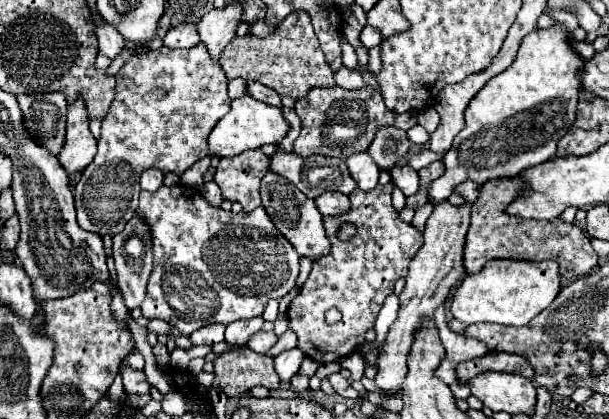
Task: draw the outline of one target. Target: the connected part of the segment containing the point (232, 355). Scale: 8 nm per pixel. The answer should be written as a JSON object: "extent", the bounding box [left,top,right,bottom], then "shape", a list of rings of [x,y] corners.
{"extent":[213,346,281,396],"shape":[[[247,346],[233,348],[227,354],[217,356],[213,360],[213,366],[213,374],[227,396],[245,394],[253,386],[265,386],[273,390],[281,382],[273,370],[273,358],[267,354],[257,354]]]}

